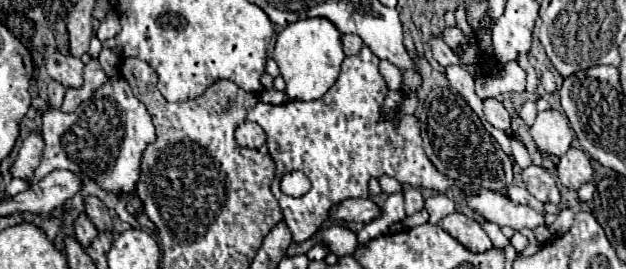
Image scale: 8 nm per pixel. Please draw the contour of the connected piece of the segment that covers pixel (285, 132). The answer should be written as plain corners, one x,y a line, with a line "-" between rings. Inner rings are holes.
362,47
362,51
358,55
346,57
342,61
338,81
328,89
328,93
322,99
288,101
288,103
282,103
282,105
266,105
266,103
258,101
246,115
248,121
258,123
266,133
268,153
276,163
276,177
272,181
272,193
278,199
284,221
292,231
294,243
302,243
308,237
312,237
314,231
318,231
320,225
328,219
330,211
336,205
340,205
342,201
352,199
352,197
368,197
370,195
368,193
370,177
390,175
396,181
400,181
402,185
430,187
430,189
436,189
440,193
446,191
448,185
450,185
448,177
438,173
424,153
418,119
406,115
406,117
402,117
400,125
394,125
392,117
380,119
380,103
382,103
382,97
386,95
386,83
384,83
382,75
378,73
378,61
380,59
374,57
374,53
370,53
370,49
-
290,171
302,171
312,183
312,189
298,199
288,197
280,191
280,179

